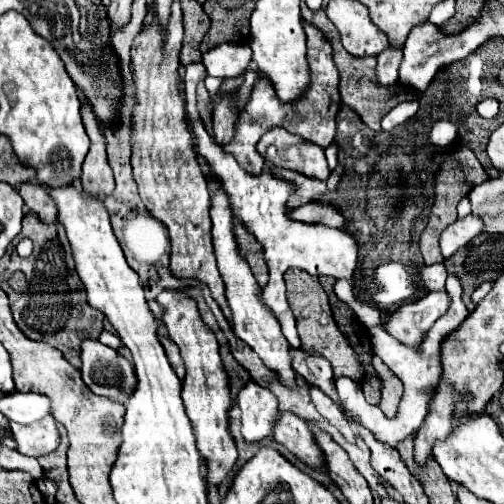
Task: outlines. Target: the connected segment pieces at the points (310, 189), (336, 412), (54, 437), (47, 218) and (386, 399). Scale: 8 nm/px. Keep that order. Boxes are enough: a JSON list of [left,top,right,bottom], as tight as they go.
[[269,167,341,209],[311,387,355,443],[11,415,59,457],[19,185,57,223],[373,355,403,417]]

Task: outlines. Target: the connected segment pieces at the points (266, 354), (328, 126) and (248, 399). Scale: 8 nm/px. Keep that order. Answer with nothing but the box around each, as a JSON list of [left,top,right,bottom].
[[207,177,295,389],[223,21,341,175],[237,381,279,443]]

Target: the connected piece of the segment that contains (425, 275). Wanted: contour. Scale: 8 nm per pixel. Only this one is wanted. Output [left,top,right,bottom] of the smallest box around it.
[421,263,447,291]

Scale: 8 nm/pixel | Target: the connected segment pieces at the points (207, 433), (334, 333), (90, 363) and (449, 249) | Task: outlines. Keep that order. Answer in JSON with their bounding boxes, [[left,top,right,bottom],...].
[[155,291,237,485],[285,269,365,383],[81,339,137,399],[441,215,483,257]]

